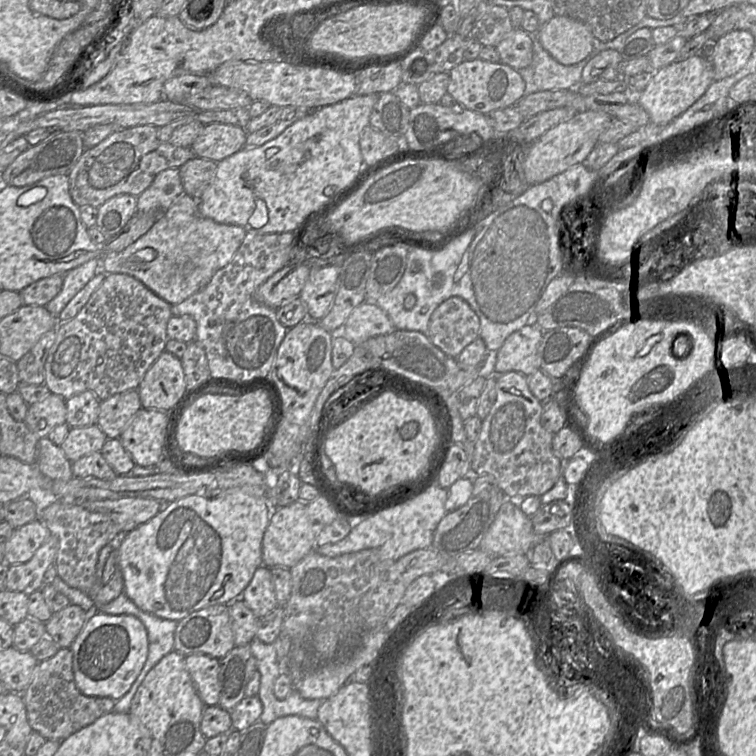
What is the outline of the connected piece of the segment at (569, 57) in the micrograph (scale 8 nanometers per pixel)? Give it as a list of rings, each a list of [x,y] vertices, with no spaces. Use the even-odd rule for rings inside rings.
[[[554,15],[538,29],[542,47],[560,64],[573,65],[593,50],[594,36],[588,25],[567,16]]]

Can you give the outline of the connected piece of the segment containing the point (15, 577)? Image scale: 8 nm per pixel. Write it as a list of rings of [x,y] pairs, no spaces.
[[[50,535],[44,544],[38,548],[34,556],[24,564],[10,565],[5,589],[22,592],[26,595],[41,590],[46,570],[55,564],[59,549],[57,537]]]

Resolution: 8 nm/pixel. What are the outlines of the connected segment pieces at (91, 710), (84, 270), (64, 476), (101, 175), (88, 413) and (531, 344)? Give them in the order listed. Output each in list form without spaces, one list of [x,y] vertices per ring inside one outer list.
[[[60,648],[54,656],[39,662],[29,686],[21,695],[32,730],[46,740],[56,741],[65,740],[97,718],[113,711],[116,702],[109,697],[91,697],[79,691],[73,673],[73,654],[69,648]]]
[[[101,259],[88,262],[69,270],[63,275],[60,292],[45,306],[55,317],[58,317],[69,301],[101,270]]]
[[[48,437],[38,441],[37,468],[52,481],[66,481],[73,478],[72,462],[67,459],[61,447]]]
[[[139,125],[117,129],[98,145],[82,153],[68,173],[70,195],[77,206],[96,208],[117,195],[137,197],[150,186],[158,173],[170,168],[179,169],[192,157],[191,148],[160,141],[157,127]]]
[[[90,390],[66,400],[66,423],[70,428],[97,425],[100,400]]]
[[[525,325],[507,337],[497,351],[495,374],[515,371],[531,376],[540,369],[539,344],[543,331],[537,325]]]

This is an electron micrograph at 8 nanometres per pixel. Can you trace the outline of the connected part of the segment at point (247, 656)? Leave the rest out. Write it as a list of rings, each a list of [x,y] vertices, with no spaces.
[[[249,645],[233,647],[220,659],[218,705],[230,712],[244,697],[246,686],[256,670]]]

